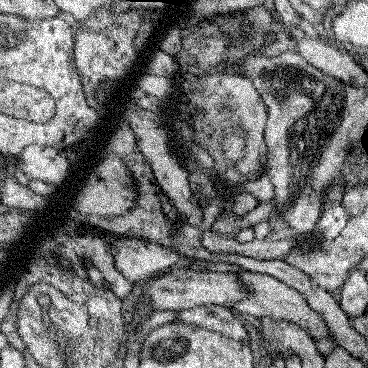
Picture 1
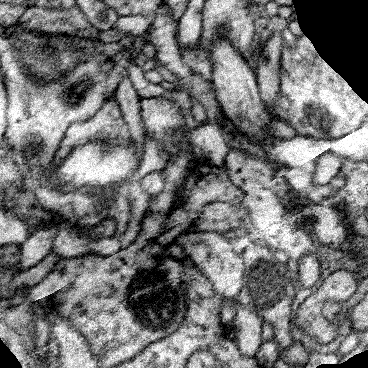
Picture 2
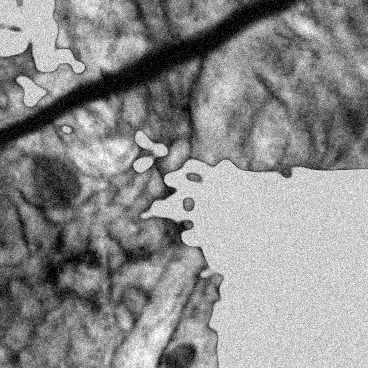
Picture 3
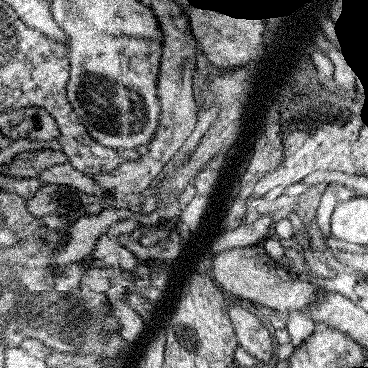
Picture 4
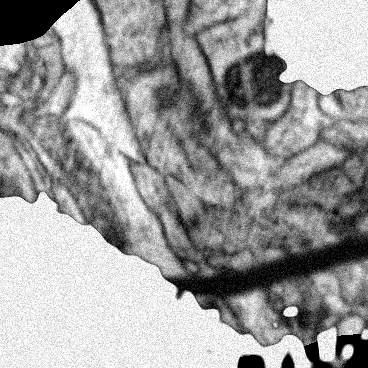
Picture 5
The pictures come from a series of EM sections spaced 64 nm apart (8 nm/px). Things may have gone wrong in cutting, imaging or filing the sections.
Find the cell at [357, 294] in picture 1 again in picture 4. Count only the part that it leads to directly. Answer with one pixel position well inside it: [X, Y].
[356, 223]

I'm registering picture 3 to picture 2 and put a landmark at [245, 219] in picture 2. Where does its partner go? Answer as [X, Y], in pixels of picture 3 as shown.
[121, 200]

